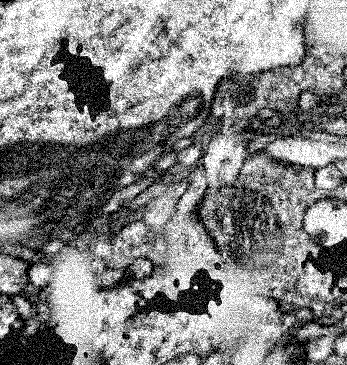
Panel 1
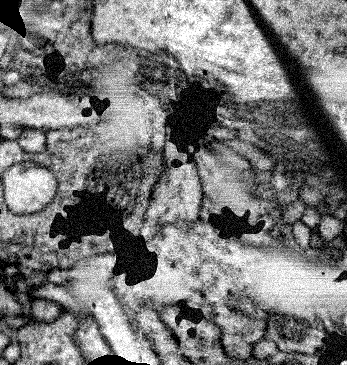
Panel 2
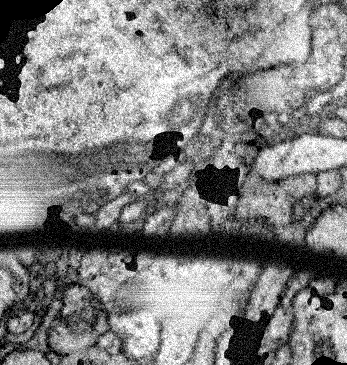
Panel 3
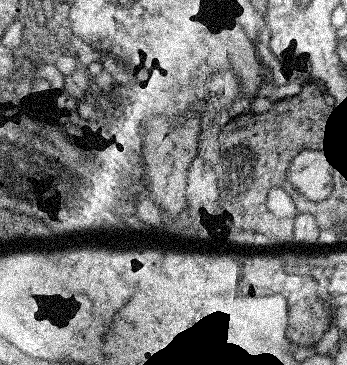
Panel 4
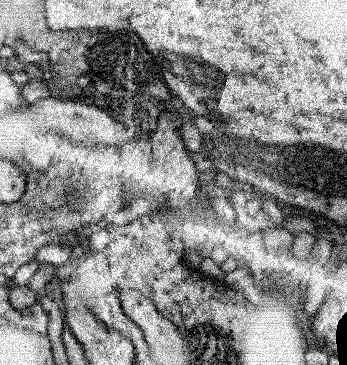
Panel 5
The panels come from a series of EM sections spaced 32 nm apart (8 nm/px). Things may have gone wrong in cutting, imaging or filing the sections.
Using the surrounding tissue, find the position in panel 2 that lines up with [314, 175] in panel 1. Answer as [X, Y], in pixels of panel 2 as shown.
[45, 138]

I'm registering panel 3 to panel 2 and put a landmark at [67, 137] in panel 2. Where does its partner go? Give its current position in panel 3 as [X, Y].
[297, 184]

